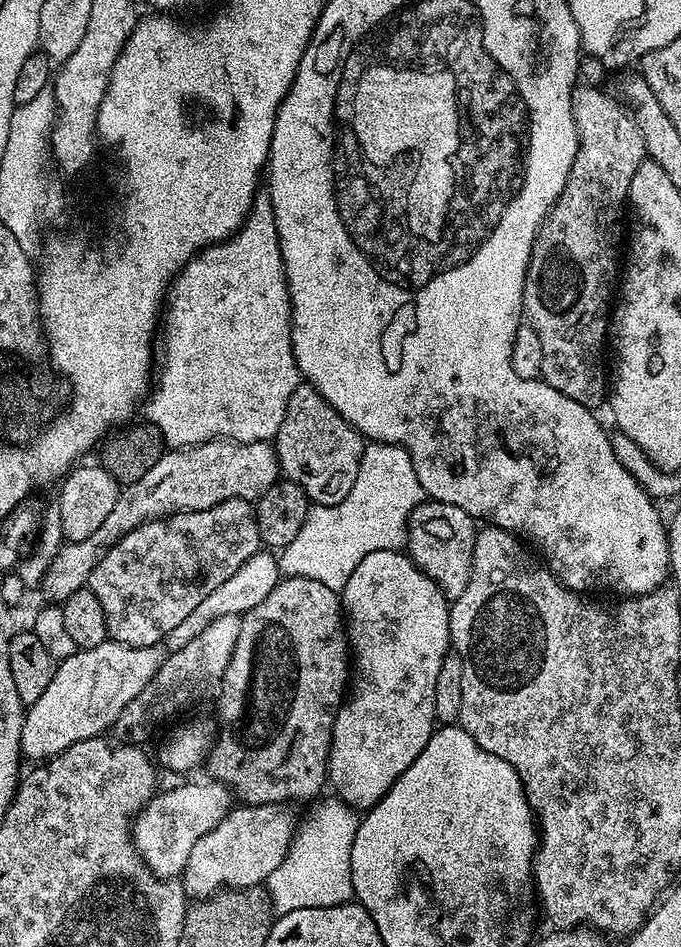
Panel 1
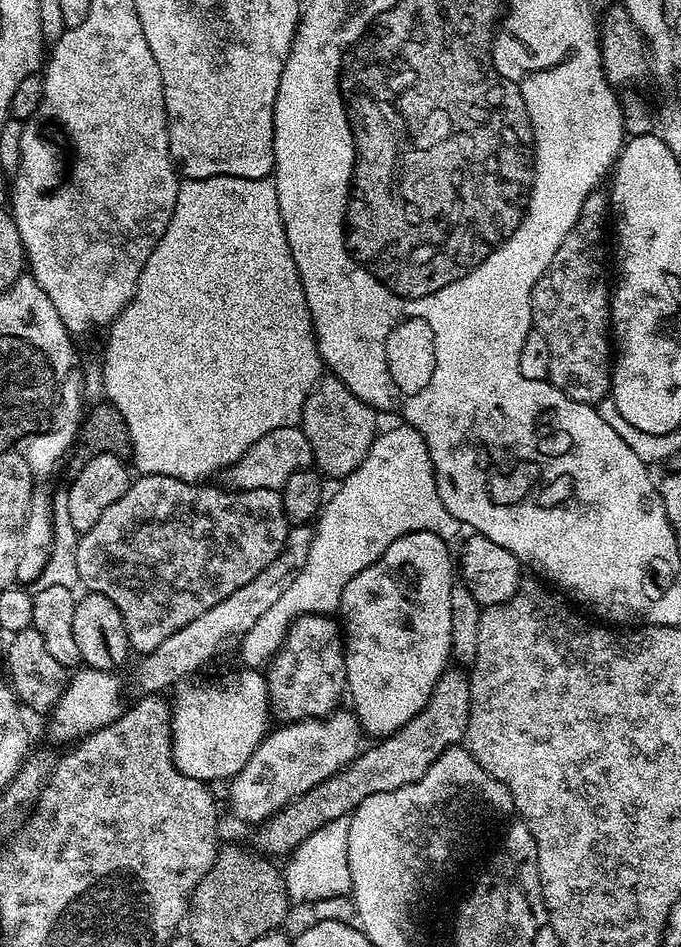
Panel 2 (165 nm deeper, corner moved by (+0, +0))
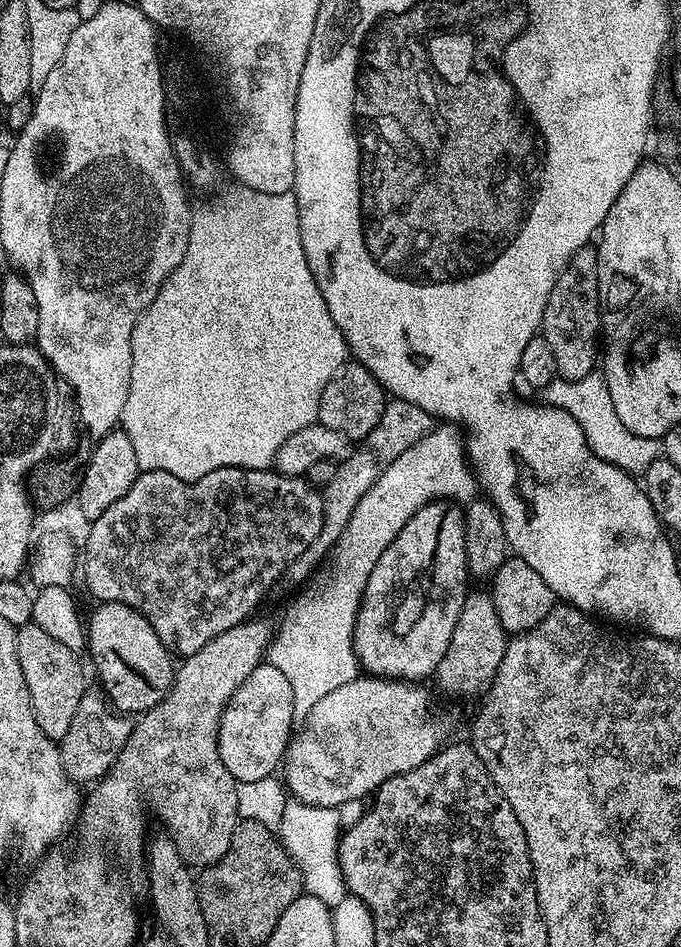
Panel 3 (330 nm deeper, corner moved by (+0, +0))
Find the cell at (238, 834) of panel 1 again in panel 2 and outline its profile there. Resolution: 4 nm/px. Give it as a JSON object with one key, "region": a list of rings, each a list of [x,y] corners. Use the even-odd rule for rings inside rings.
{"region":[[[445,670],[439,682],[434,686],[426,706],[404,728],[393,736],[385,736],[373,748],[365,747],[359,756],[355,756],[338,774],[326,778],[318,786],[306,790],[304,796],[298,796],[280,808],[275,814],[259,825],[260,844],[273,857],[287,857],[306,837],[330,821],[345,819],[370,794],[386,794],[398,790],[407,784],[413,784],[430,770],[430,766],[447,748],[455,748],[465,739],[468,731],[468,706],[470,690],[468,676],[465,673]]]}

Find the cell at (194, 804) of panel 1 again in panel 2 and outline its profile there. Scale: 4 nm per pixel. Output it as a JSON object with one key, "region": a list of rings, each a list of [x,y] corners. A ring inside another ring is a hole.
{"region":[[[348,710],[334,711],[328,716],[321,716],[319,720],[294,720],[281,723],[276,727],[280,728],[273,727],[265,735],[254,750],[254,754],[250,754],[250,758],[242,766],[242,770],[233,776],[227,785],[226,804],[232,807],[233,814],[240,820],[250,820],[254,824],[267,820],[269,816],[275,814],[278,809],[285,808],[296,797],[304,796],[306,790],[338,774],[362,751],[361,729],[357,725],[355,715]]]}

